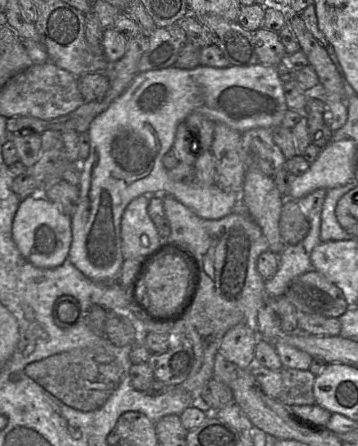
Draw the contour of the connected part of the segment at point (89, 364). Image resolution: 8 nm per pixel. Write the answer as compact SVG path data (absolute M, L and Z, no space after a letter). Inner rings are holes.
M76 348L33 362L26 373L64 404L82 412L100 408L118 387L122 369L116 358L90 348Z

